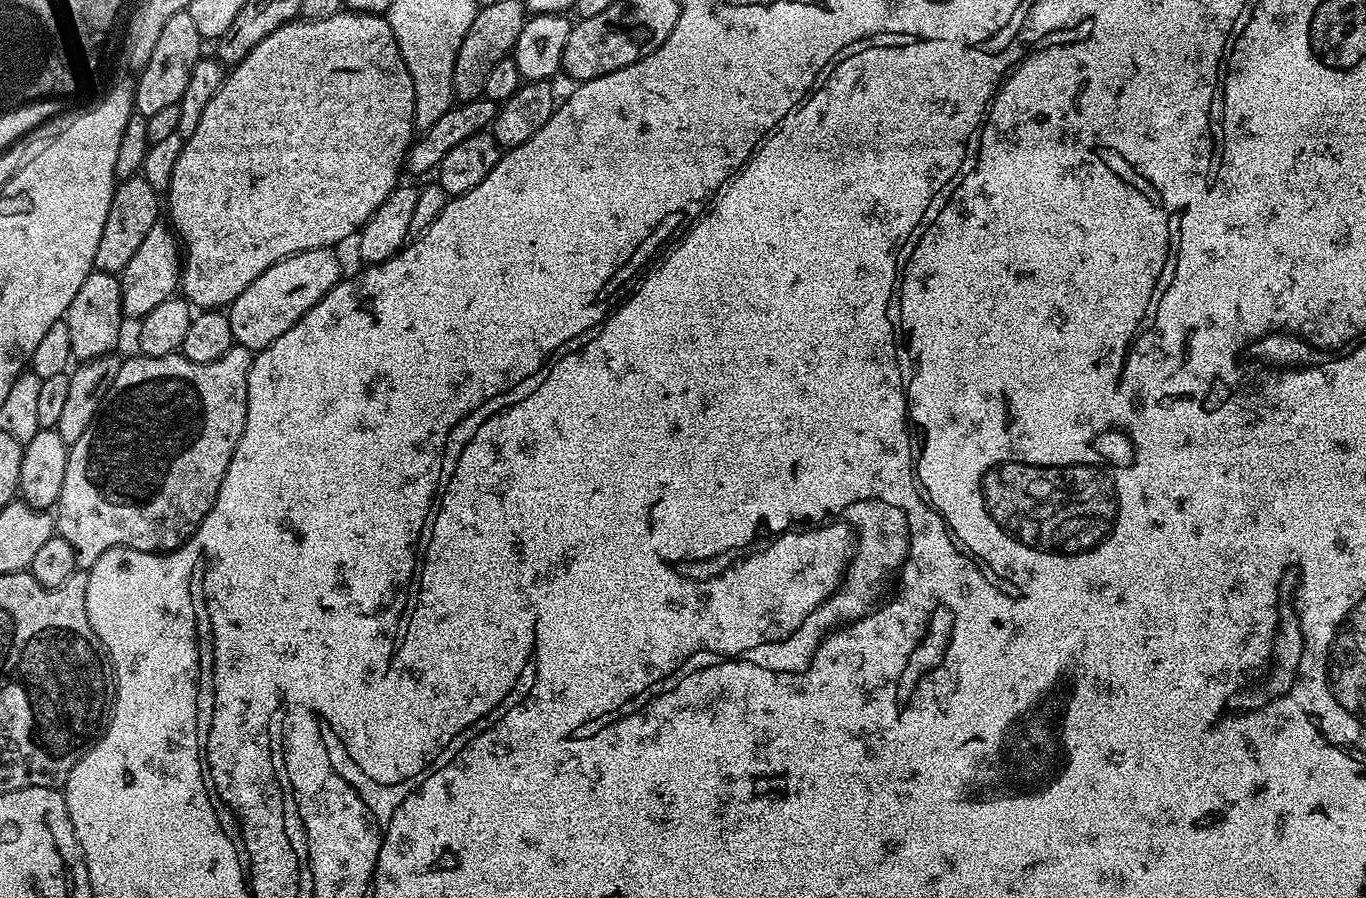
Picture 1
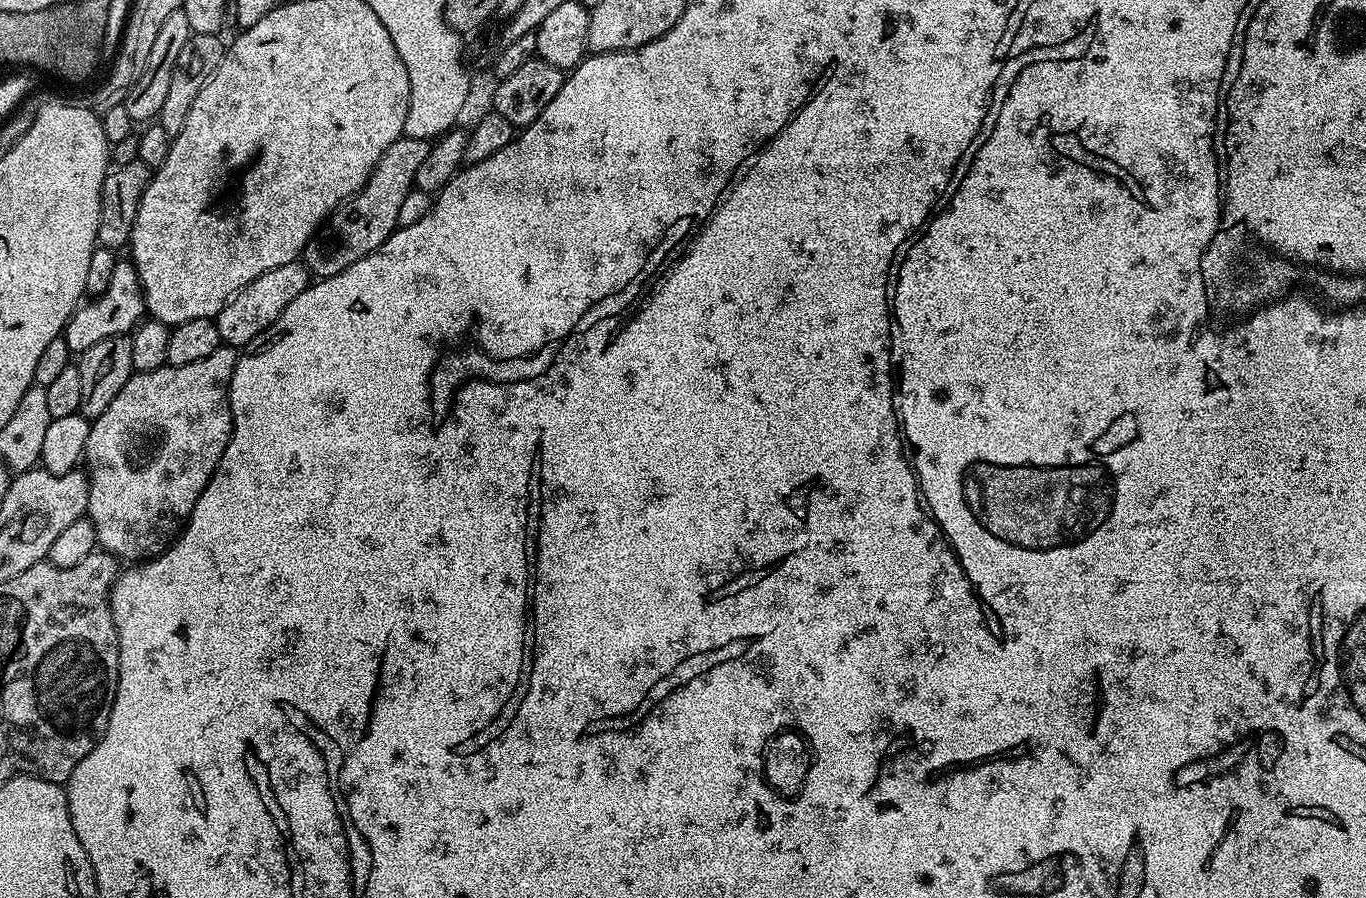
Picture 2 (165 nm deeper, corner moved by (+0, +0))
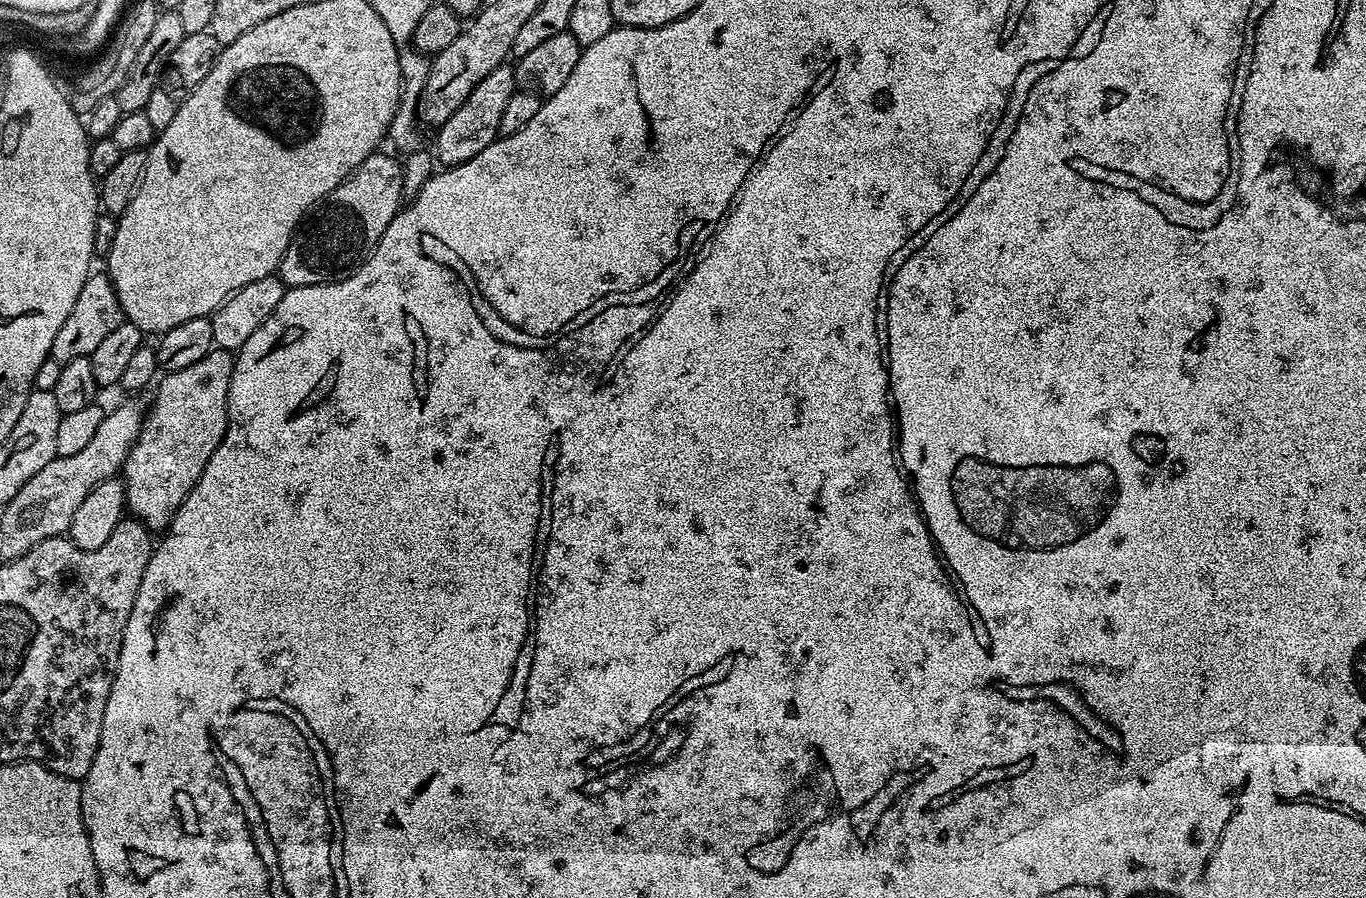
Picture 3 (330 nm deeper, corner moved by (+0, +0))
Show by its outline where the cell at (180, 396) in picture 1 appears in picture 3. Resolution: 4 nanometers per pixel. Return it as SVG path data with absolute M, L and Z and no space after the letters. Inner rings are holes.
M213 350L206 358L198 358L194 366L159 377L155 385L156 405L147 409L140 437L124 459L122 469L127 511L148 529L167 529L178 506L190 494L202 470L206 470L210 454L223 442L233 363L233 353Z

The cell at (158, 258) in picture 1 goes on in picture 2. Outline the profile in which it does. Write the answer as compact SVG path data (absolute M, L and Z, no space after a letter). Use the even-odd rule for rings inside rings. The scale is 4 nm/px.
M120 258L117 259L114 274L110 277L110 286L106 286L104 293L77 307L64 327L62 335L68 349L74 354L79 354L90 350L94 342L102 342L102 338L131 333L141 323L145 312L144 291L136 267L132 265L131 259Z

